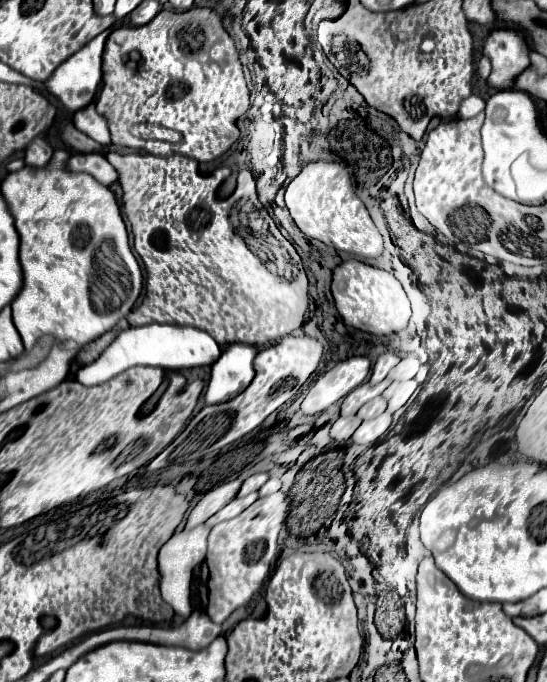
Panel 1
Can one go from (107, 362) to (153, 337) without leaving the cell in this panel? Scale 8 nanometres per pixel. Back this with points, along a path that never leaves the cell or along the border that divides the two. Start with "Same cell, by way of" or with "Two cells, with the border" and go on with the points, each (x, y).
Same cell, by way of (130, 358)

